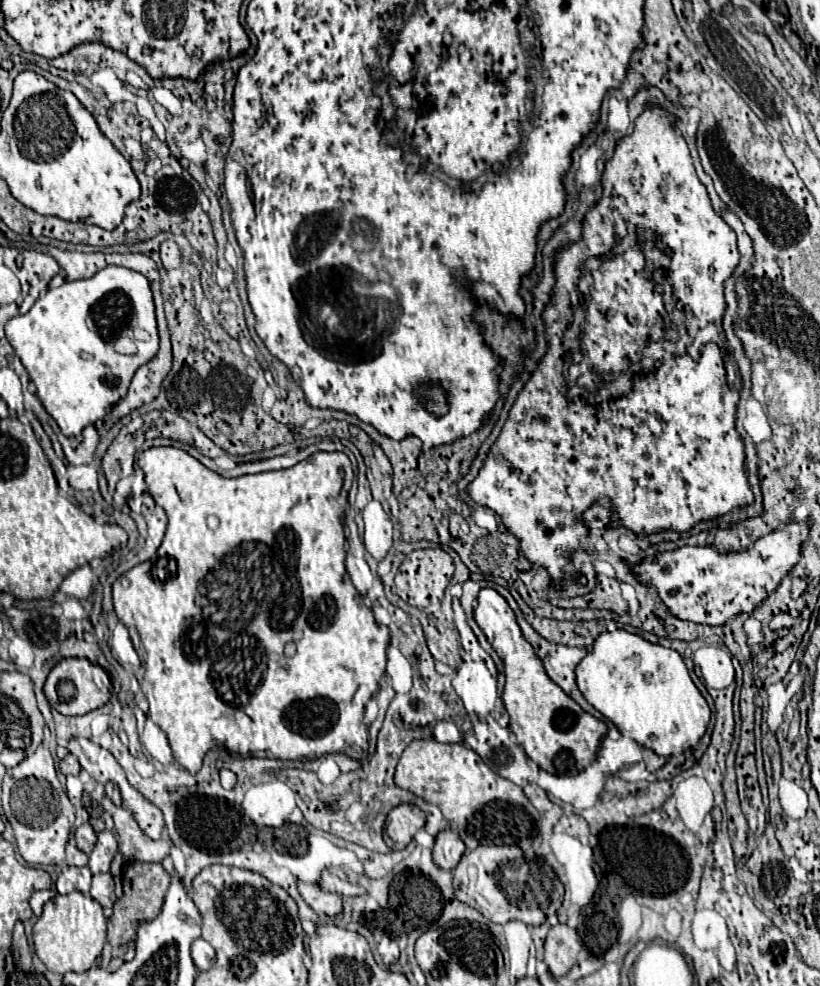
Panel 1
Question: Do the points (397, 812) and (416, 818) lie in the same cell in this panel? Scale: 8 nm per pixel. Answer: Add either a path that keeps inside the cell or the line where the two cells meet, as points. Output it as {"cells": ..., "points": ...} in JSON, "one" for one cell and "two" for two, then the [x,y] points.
{"cells":"one","points":[[407,814]]}

